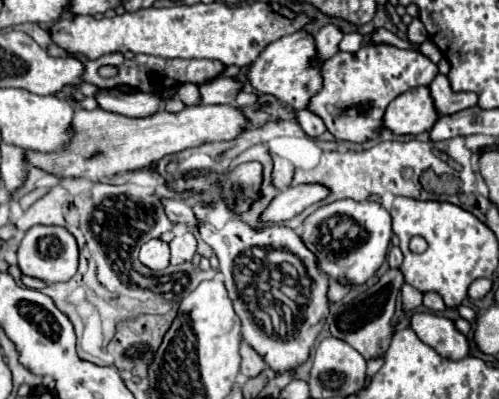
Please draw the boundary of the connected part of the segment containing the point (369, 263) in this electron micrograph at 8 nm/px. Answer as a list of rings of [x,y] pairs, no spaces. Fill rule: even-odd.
[[[336,200],[332,204],[320,206],[314,214],[310,214],[302,224],[300,236],[304,244],[318,256],[320,268],[332,280],[356,286],[356,284],[364,284],[382,266],[392,236],[392,216],[380,202]],[[346,218],[350,218],[362,230],[362,236],[356,236],[354,246],[350,248],[346,248]],[[332,220],[336,224],[330,224]]]

